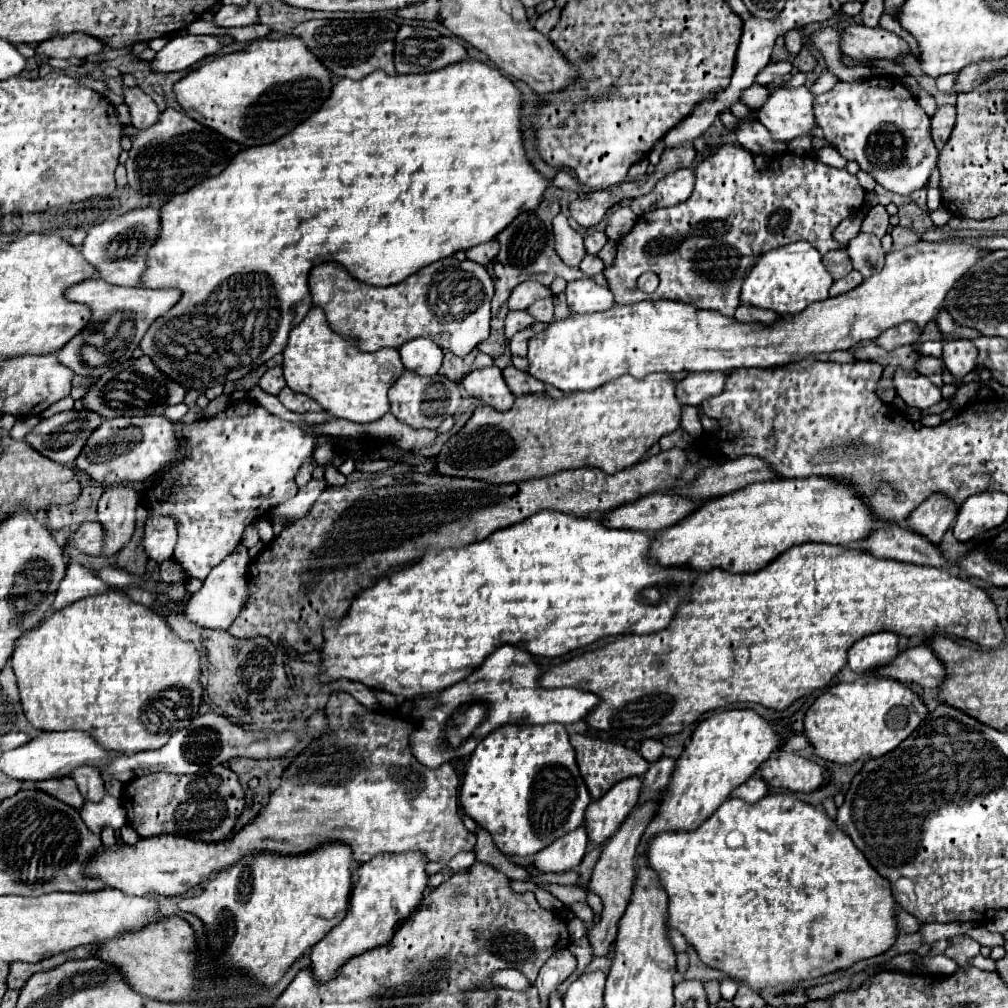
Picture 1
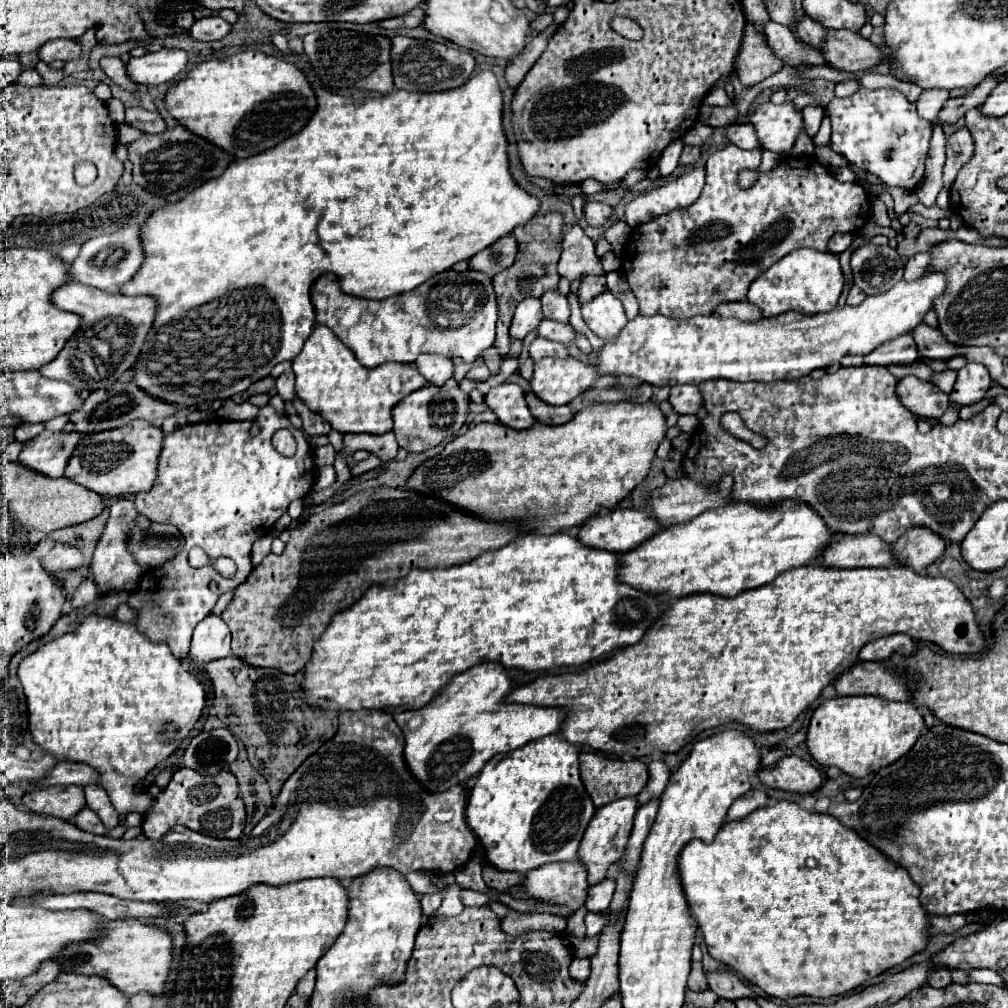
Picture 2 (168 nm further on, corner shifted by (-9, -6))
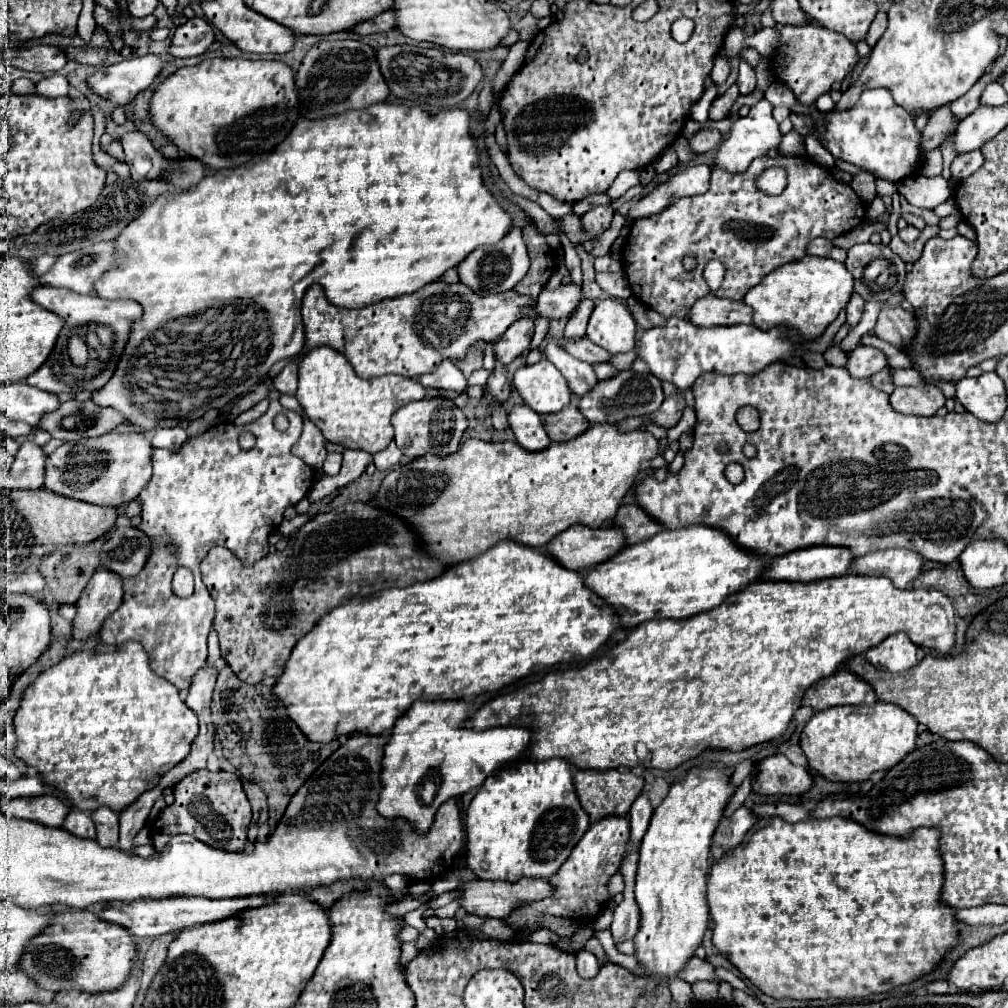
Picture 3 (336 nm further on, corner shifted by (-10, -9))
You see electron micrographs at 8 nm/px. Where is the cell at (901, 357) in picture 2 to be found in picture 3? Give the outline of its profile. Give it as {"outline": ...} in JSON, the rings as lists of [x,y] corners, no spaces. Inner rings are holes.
{"outline":[[[858,346],[848,356],[848,370],[856,378],[868,378],[888,366],[888,358],[882,350],[874,346]]]}

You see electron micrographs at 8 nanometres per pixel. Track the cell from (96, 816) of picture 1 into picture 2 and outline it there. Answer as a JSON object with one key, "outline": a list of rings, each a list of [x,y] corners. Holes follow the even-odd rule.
{"outline":[[[83,807],[83,811],[79,811],[79,813],[73,817],[73,823],[75,823],[79,829],[87,831],[87,833],[95,833],[95,835],[105,835],[105,833],[107,833],[107,829],[105,829],[105,825],[101,823],[101,819],[99,819],[89,807]]]}

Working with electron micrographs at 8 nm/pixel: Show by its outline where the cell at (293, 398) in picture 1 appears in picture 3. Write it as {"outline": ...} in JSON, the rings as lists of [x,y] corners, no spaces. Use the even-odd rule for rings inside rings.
{"outline":[[[304,420],[304,430],[300,440],[296,442],[294,450],[296,456],[300,456],[308,466],[314,466],[314,470],[322,470],[322,462],[326,460],[326,438],[322,436],[320,428],[314,426],[314,422]]]}

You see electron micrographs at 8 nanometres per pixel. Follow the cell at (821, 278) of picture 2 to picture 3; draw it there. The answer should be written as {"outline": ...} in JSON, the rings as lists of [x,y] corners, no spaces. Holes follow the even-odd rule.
{"outline":[[[806,254],[798,262],[790,262],[778,270],[772,270],[772,274],[766,274],[758,286],[750,288],[744,302],[754,310],[754,324],[762,328],[786,322],[786,326],[798,326],[802,334],[822,334],[822,330],[826,330],[826,326],[848,304],[854,292],[852,286],[854,280],[842,262]]]}

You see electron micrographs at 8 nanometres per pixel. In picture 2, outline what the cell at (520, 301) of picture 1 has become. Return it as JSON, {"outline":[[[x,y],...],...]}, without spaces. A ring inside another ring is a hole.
{"outline":[[[525,299],[517,305],[511,327],[509,327],[509,337],[523,341],[527,333],[531,333],[543,319],[541,313],[541,301],[539,299]]]}

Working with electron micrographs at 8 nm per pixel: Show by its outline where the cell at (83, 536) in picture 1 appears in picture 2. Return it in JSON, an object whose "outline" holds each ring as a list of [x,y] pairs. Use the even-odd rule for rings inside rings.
{"outline":[[[61,543],[53,545],[53,549],[41,557],[41,563],[45,567],[45,571],[49,571],[51,575],[57,575],[59,571],[65,569],[77,569],[83,565],[83,553],[77,547],[65,547]]]}

